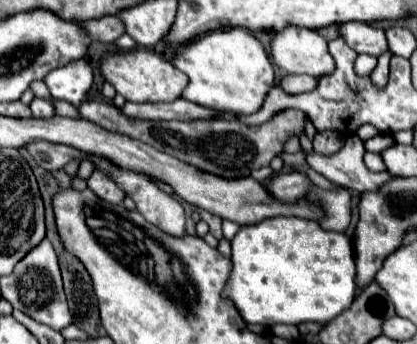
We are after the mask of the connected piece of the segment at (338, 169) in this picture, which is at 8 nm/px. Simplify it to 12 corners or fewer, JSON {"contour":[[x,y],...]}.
{"contour":[[353,135],[337,155],[305,153],[311,169],[353,191],[375,191],[391,179],[363,163]]}

